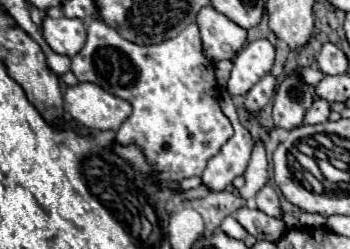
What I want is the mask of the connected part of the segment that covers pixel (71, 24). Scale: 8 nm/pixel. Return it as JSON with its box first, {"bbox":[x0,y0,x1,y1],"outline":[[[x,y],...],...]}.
{"bbox":[42,17,86,57],"outline":[[[44,17],[42,33],[46,43],[60,55],[74,57],[86,41],[86,25],[82,19]]]}

